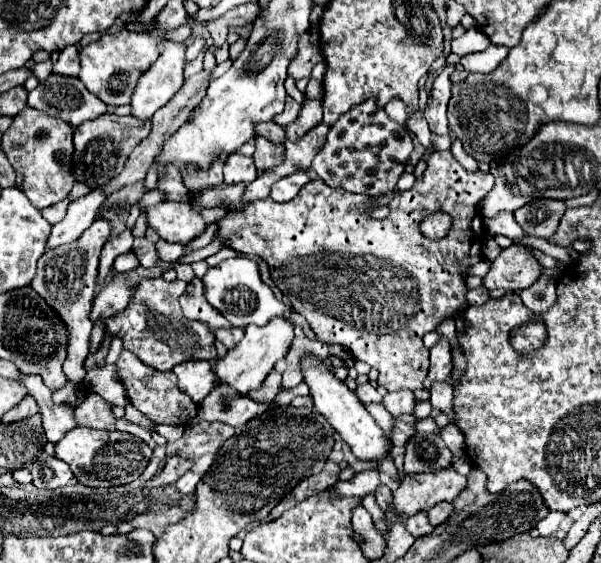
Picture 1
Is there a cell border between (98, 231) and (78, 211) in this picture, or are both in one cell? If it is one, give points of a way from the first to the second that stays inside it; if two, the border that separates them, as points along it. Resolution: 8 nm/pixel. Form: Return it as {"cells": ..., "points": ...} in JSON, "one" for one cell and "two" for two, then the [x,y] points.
{"cells":"two","points":[[46,249],[74,242],[97,218]]}

